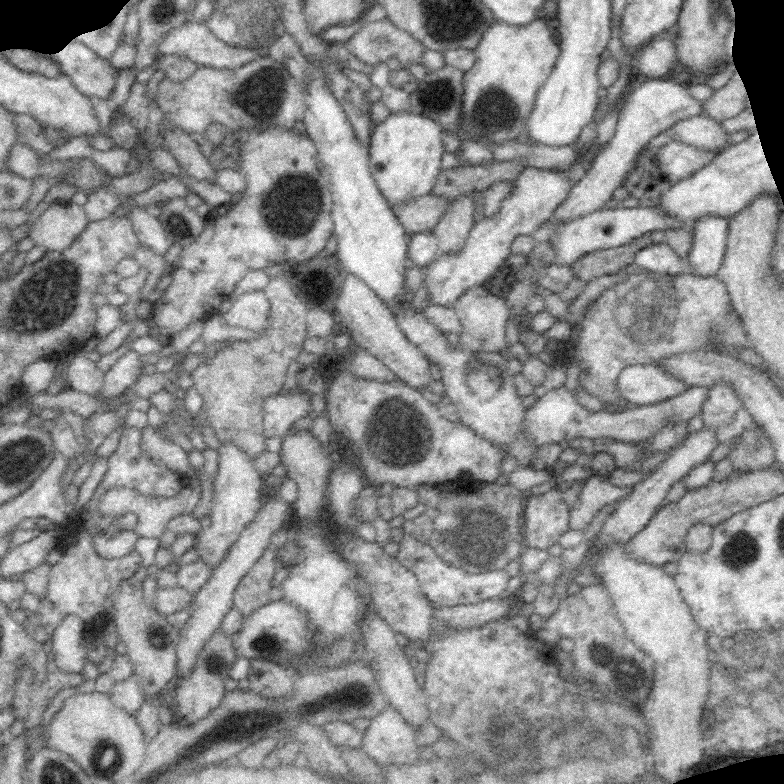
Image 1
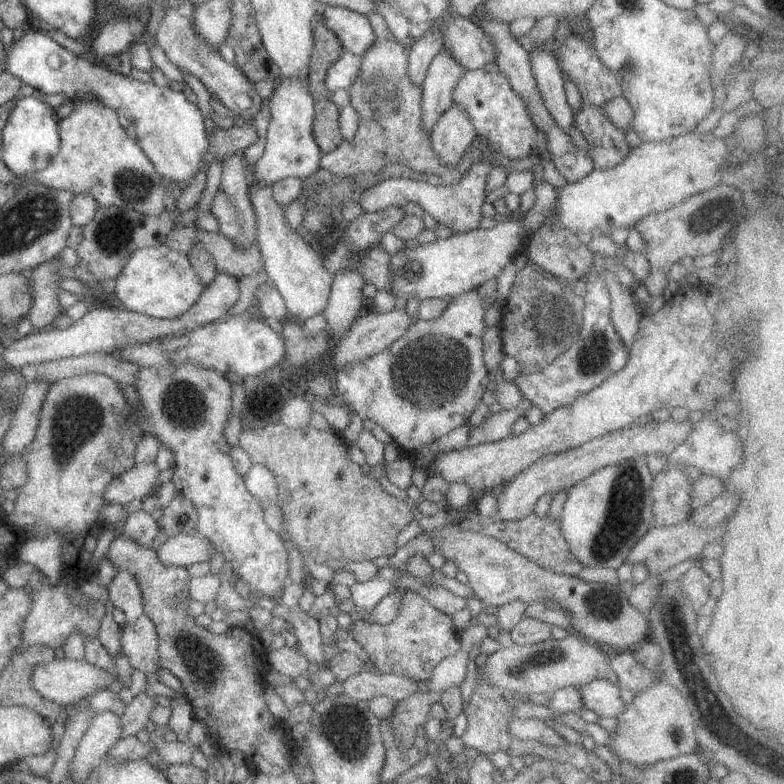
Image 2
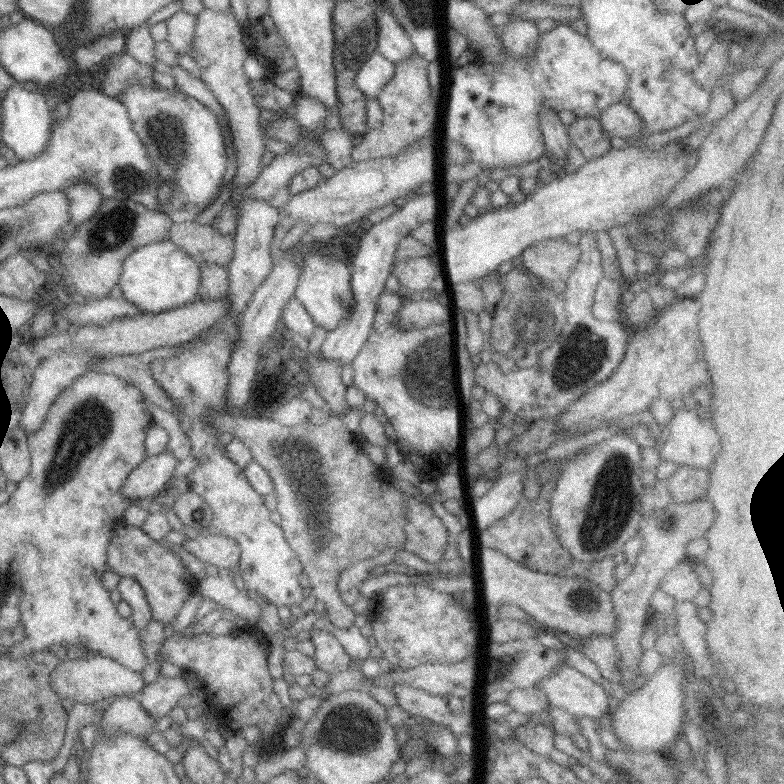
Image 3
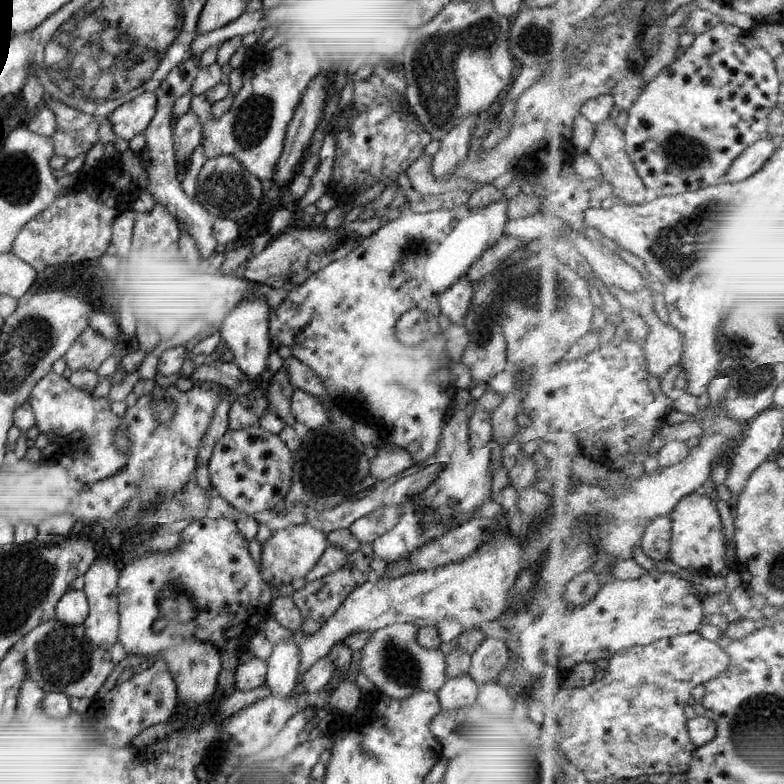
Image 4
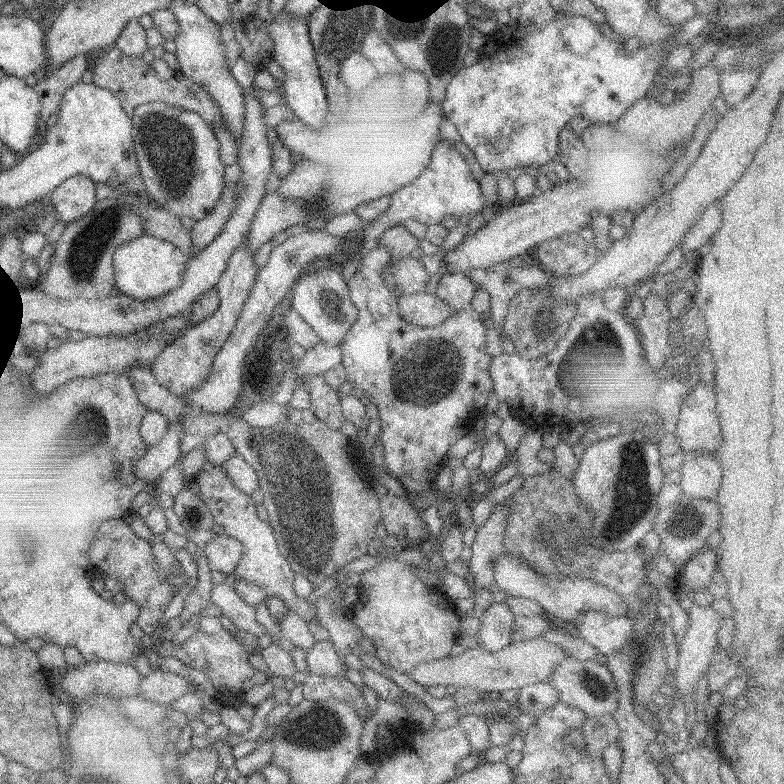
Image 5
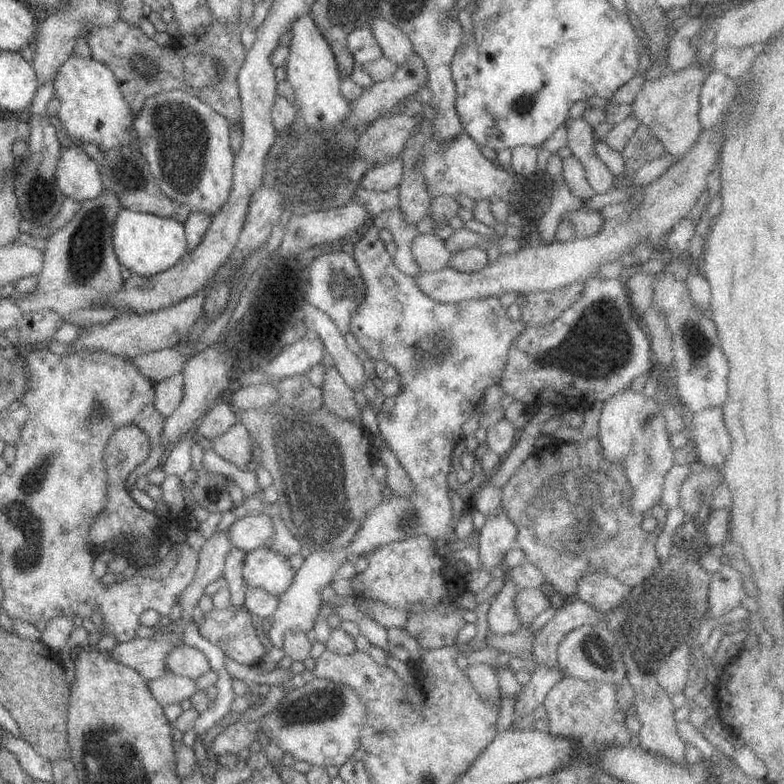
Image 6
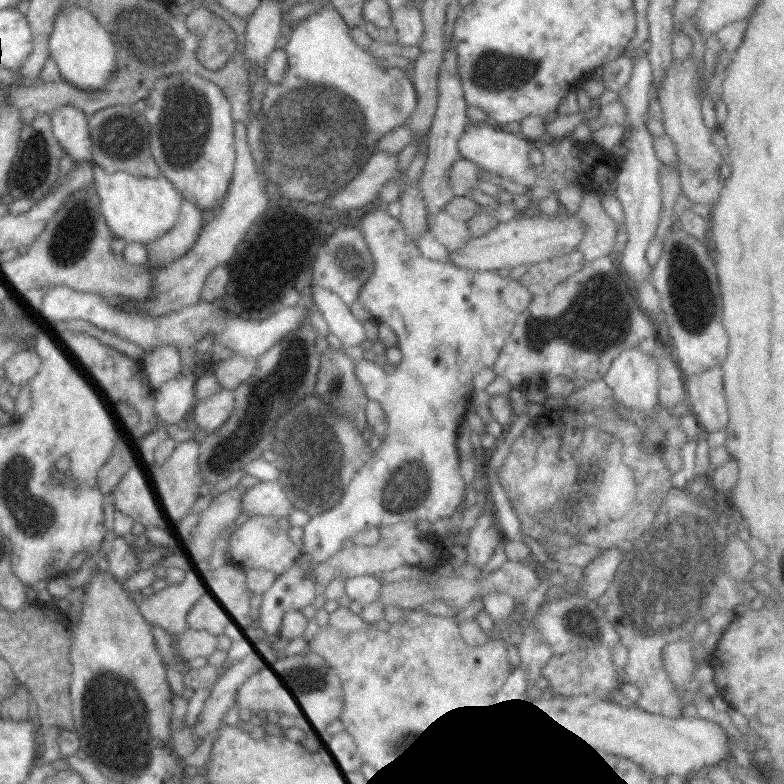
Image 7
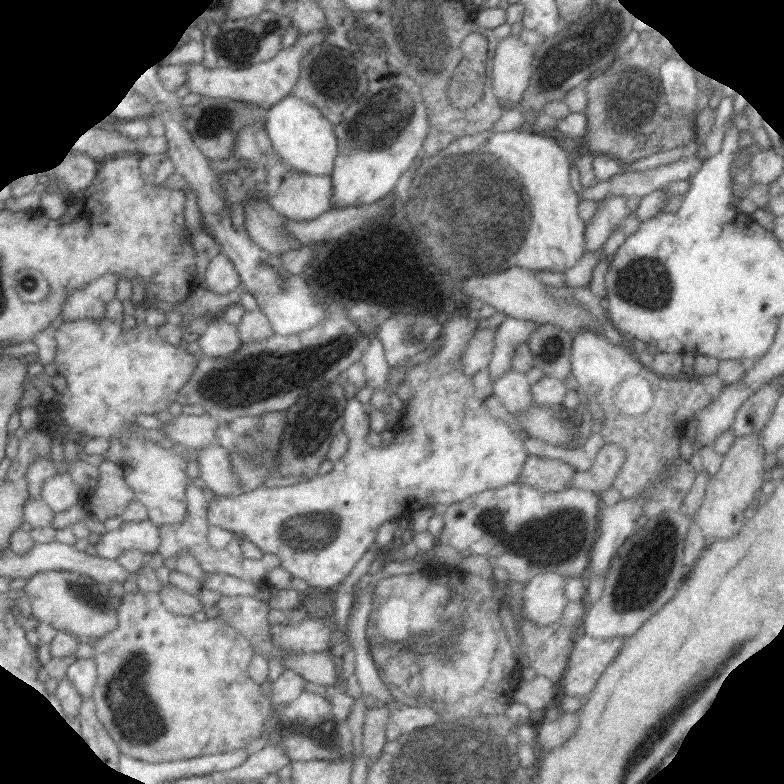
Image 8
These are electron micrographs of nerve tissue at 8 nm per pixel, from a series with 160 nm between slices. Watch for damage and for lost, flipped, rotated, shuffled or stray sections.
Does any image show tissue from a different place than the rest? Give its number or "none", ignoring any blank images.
4

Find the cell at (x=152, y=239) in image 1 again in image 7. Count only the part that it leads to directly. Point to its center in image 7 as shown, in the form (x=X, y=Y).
(x=264, y=498)

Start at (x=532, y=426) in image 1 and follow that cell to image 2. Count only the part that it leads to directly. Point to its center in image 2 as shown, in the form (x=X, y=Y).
(x=458, y=206)

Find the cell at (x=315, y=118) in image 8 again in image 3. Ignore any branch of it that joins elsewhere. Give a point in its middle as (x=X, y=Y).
(x=159, y=277)

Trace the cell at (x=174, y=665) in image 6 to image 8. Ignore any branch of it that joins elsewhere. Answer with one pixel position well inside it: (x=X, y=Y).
(x=59, y=492)

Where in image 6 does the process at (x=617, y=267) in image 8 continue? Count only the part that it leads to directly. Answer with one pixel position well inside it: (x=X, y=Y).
(x=533, y=52)

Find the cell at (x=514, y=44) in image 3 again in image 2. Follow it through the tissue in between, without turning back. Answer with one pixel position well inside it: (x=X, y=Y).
(x=546, y=70)

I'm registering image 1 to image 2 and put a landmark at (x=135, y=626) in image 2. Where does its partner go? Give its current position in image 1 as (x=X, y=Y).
(x=72, y=216)

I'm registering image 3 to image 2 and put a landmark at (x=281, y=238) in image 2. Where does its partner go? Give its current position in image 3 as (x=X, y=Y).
(x=295, y=237)

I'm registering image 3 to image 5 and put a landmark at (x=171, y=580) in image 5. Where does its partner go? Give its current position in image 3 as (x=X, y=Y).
(x=180, y=580)

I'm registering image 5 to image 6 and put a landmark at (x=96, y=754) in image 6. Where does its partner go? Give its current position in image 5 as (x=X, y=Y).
(x=81, y=770)

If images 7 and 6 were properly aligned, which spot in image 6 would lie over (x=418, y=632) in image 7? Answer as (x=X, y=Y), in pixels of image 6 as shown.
(x=425, y=658)

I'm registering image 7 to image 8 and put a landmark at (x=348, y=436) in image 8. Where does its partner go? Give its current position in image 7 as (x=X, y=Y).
(x=375, y=385)

